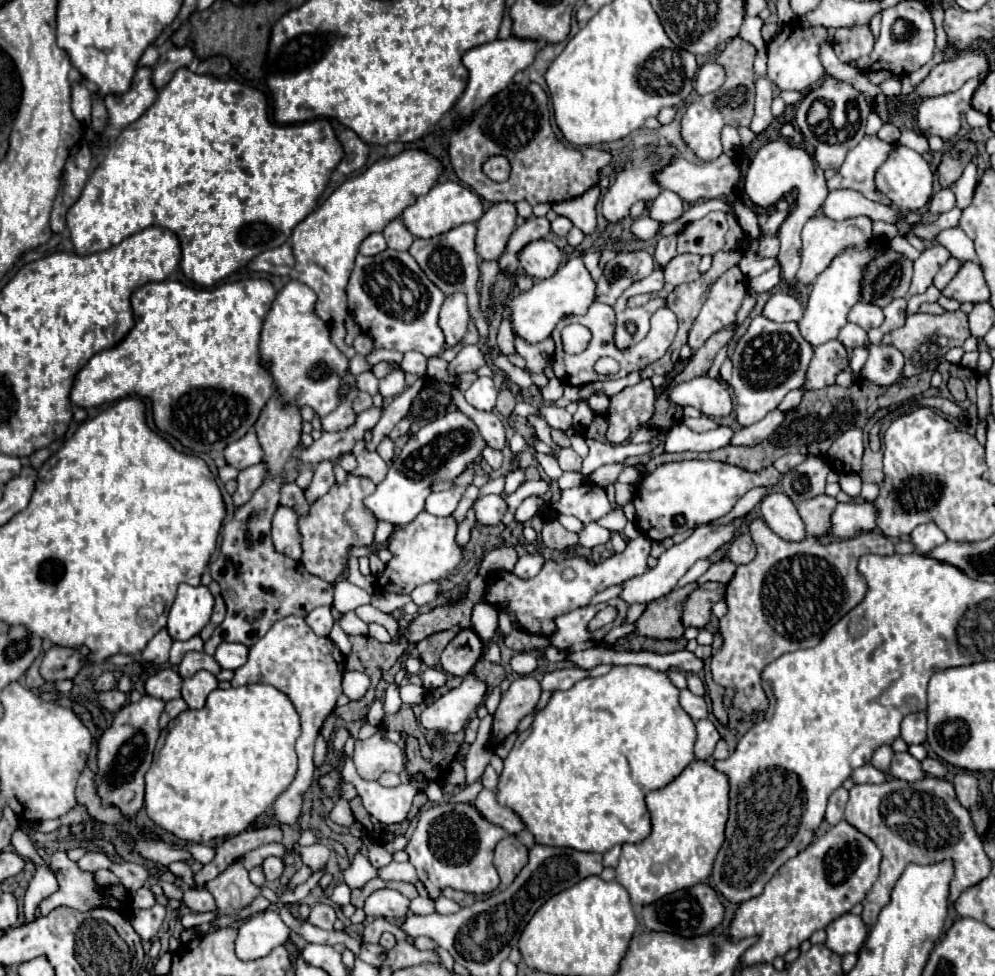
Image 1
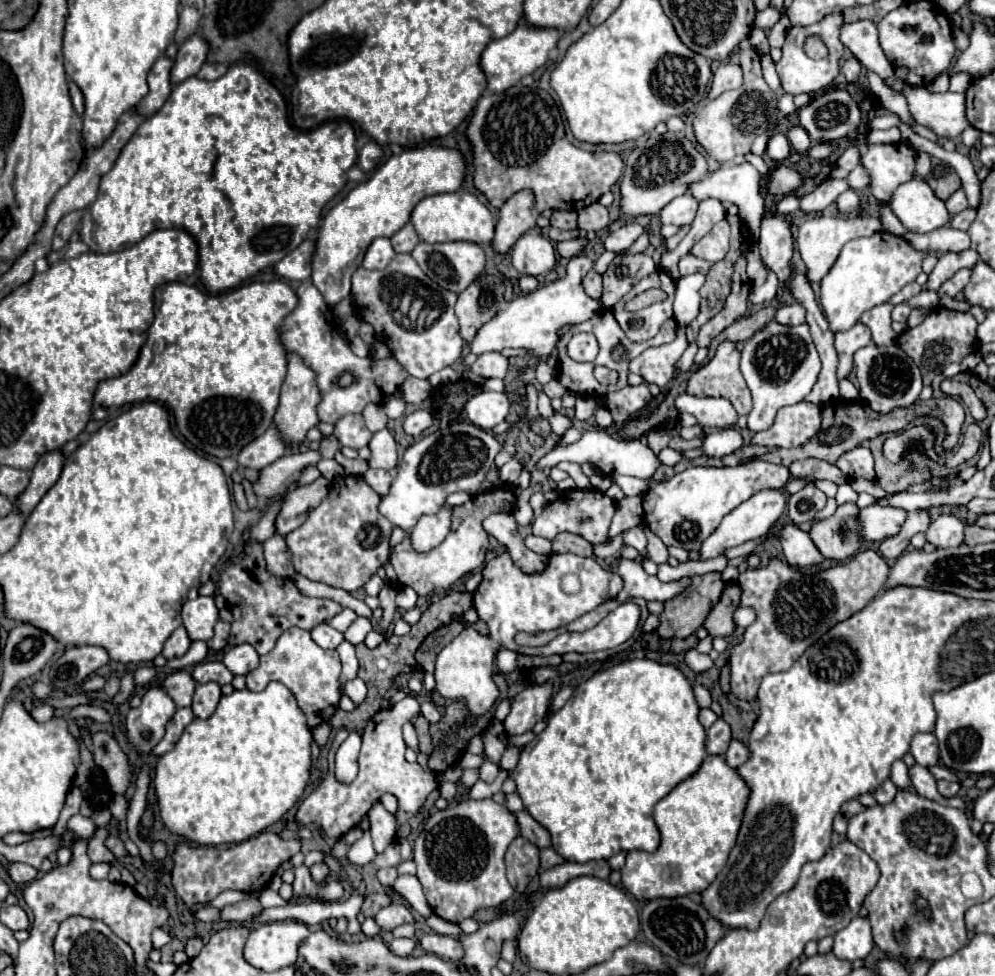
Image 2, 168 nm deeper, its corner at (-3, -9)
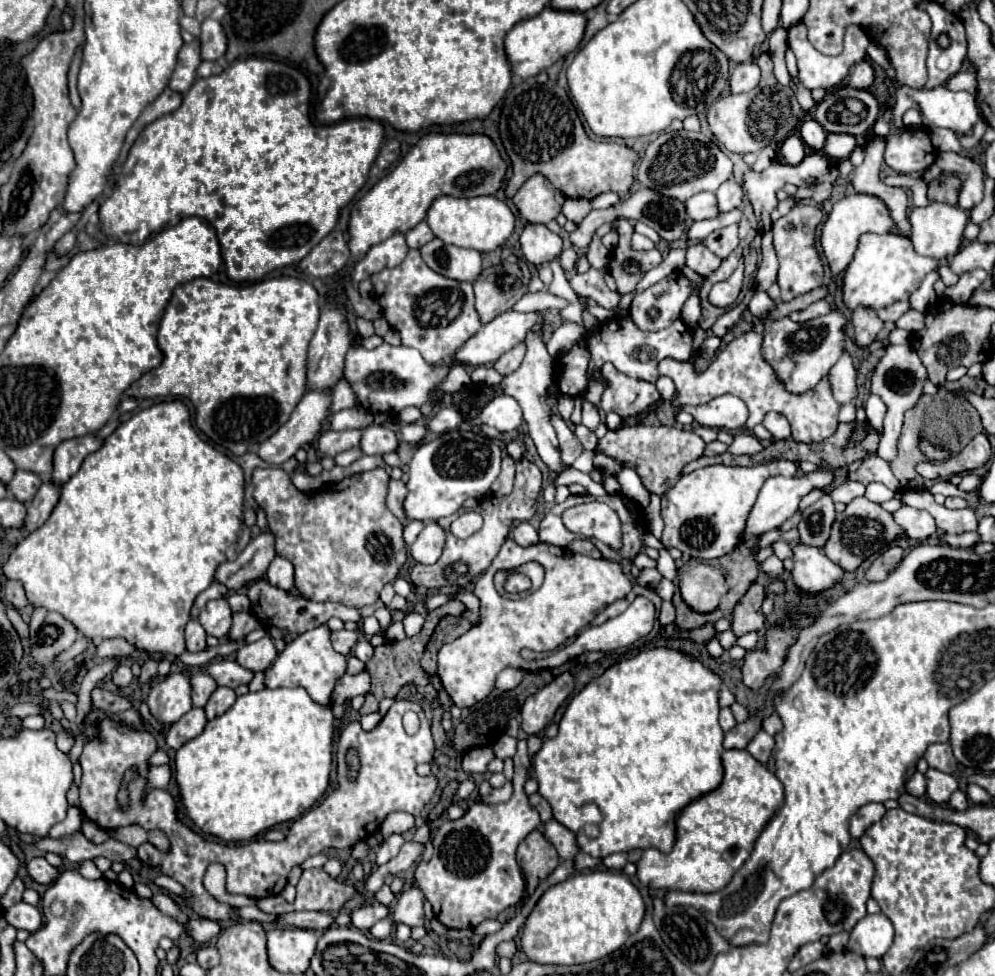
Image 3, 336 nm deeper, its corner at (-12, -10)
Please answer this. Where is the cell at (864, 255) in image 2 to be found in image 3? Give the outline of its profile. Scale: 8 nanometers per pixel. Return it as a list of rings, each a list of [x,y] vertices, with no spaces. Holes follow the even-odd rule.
[[[864,234],[858,242],[856,254],[844,272],[842,284],[842,298],[846,310],[854,312],[856,308],[882,308],[890,306],[898,300],[908,300],[912,292],[920,286],[922,278],[936,270],[940,264],[938,258],[920,256],[910,238],[900,234]]]

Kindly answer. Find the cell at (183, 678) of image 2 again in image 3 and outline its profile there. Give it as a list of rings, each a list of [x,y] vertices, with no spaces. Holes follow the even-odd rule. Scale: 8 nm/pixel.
[[[204,672],[192,674],[190,686],[192,686],[192,704],[194,706],[204,706],[208,702],[210,694],[216,690],[216,682]]]

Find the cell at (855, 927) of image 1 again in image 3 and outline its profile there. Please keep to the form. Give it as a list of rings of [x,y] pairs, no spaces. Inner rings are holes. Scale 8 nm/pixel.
[[[868,914],[850,932],[846,948],[854,954],[862,954],[864,958],[868,956],[882,958],[890,948],[892,938],[894,938],[892,922],[884,914]]]

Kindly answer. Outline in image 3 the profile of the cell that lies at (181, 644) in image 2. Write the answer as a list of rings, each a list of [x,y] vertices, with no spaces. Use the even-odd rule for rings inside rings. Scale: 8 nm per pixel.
[[[190,620],[186,624],[186,650],[200,652],[204,648],[206,648],[206,632],[196,620]]]

